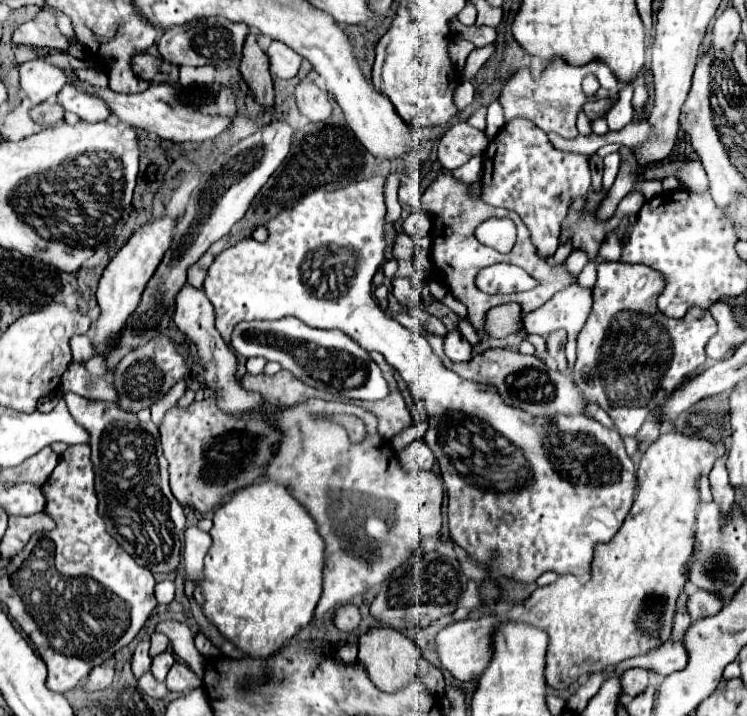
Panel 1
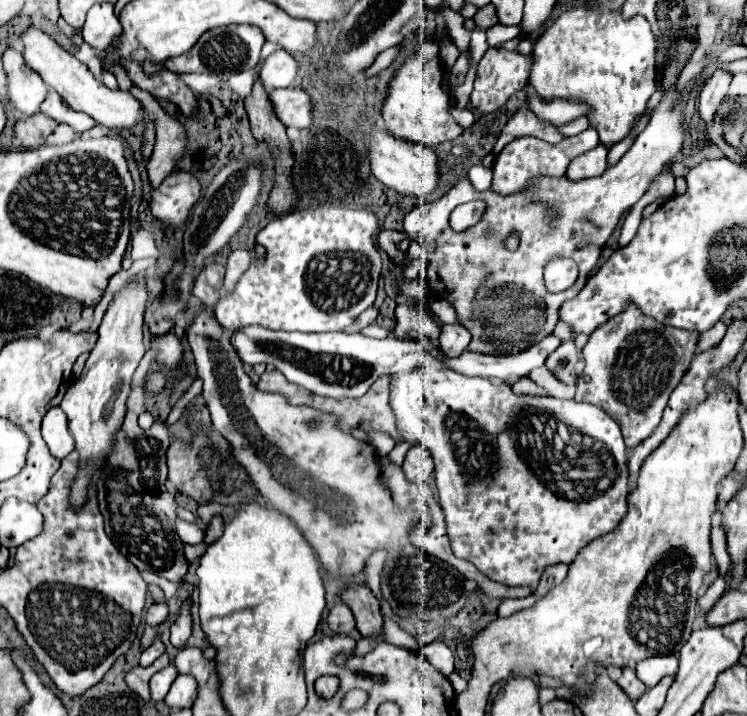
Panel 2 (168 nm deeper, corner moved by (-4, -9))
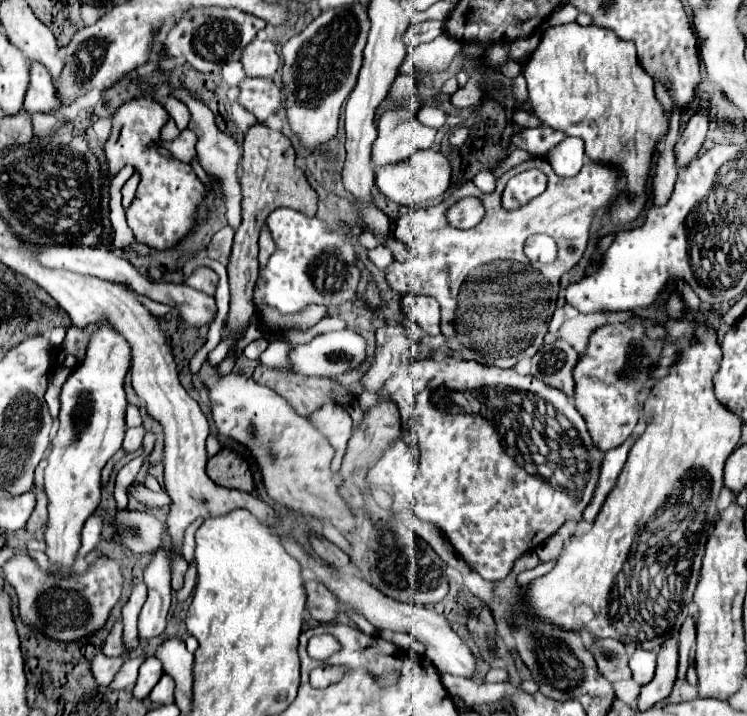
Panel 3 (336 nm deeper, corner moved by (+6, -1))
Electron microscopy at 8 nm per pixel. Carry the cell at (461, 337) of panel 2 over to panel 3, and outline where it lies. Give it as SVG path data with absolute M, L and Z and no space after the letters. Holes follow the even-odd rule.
M416 292L404 294L402 310L406 318L422 328L428 336L440 336L440 308L434 298Z

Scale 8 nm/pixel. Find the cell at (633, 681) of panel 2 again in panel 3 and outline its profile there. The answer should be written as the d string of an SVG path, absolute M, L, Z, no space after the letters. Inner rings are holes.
M596 638L588 650L594 656L600 674L606 680L618 682L618 680L632 678L630 668L628 668L628 652L620 640Z

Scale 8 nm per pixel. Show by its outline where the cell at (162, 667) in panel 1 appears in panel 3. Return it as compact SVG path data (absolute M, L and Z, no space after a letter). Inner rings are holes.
M148 656L146 662L138 670L138 680L136 680L136 686L132 690L134 698L144 700L150 694L150 690L158 684L162 674L164 674L164 670L162 670L162 664L158 662L158 658L156 656Z

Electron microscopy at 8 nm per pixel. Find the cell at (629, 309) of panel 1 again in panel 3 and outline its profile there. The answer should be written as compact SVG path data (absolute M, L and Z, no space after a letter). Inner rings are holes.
M634 320L630 324L606 324L600 326L598 330L592 332L590 336L590 344L586 354L580 358L578 366L574 368L574 380L576 380L576 394L574 394L574 402L578 412L582 414L586 428L590 432L590 436L594 438L594 446L606 454L612 448L618 448L634 430L634 426L638 424L638 394L650 386L650 372L652 372L652 364L658 360L660 350L662 350L662 340L652 342L646 338L644 334L644 324L640 320Z

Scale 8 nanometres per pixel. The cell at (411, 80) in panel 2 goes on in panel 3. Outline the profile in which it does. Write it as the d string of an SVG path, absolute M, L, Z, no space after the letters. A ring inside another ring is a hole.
M412 98L412 100L404 102L402 106L390 108L390 110L386 110L382 114L382 118L378 122L378 138L374 140L374 146L372 146L372 168L374 170L380 168L380 166L406 162L410 158L410 154L414 154L418 150L432 148L436 130L428 128L428 126L424 126L424 124L420 124L420 122L414 120L414 116L416 116L418 110L420 110L418 98Z

